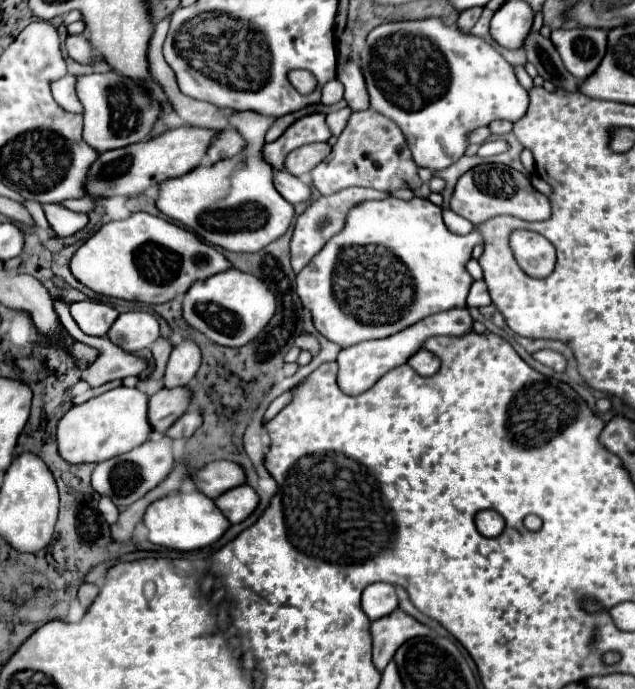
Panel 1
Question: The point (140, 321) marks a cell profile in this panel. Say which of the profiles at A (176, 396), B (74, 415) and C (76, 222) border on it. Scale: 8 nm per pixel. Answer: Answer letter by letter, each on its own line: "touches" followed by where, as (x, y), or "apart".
A: apart
B: apart
C: apart

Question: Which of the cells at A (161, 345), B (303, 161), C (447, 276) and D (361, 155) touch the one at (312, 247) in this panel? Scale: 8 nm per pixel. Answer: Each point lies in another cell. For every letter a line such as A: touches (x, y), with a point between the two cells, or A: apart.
A: apart
B: apart
C: touches (342, 228)
D: touches (356, 186)

